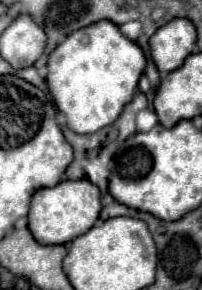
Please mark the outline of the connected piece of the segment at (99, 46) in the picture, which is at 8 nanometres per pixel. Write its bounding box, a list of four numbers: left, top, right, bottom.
[47,20,145,134]

